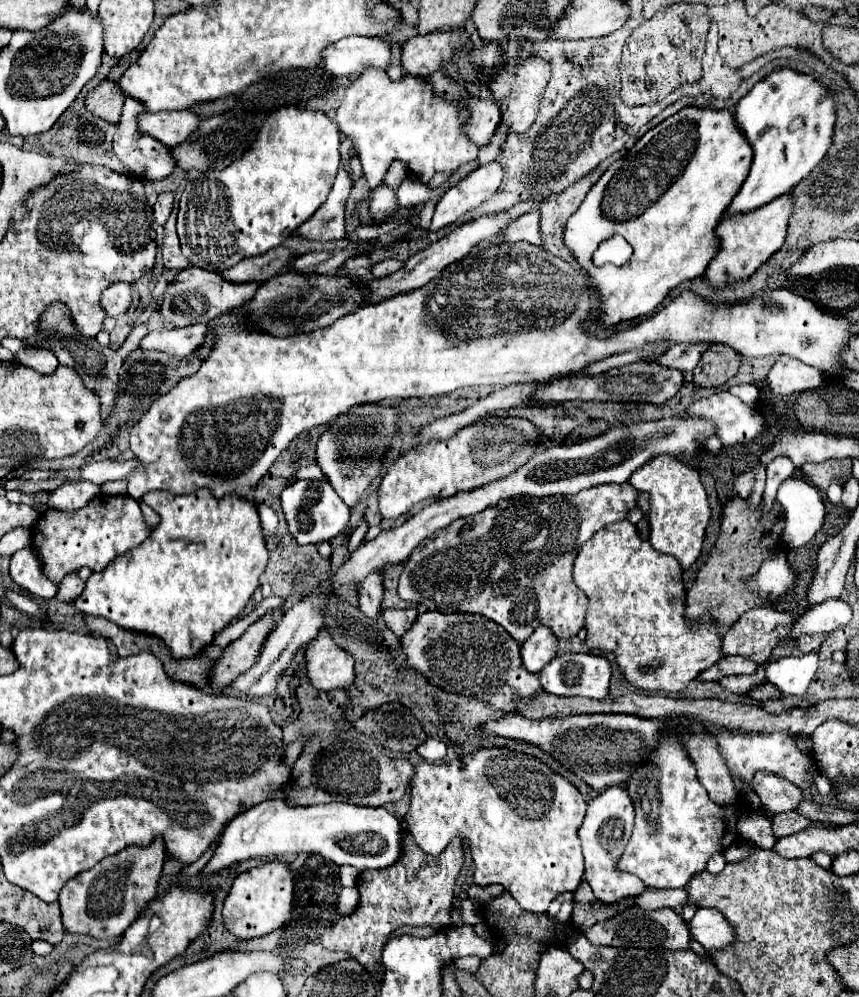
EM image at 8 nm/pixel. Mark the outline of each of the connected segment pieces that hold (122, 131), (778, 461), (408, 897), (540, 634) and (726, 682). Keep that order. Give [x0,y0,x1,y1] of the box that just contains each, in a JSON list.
[[113,96,175,180],[763,456,795,510],[321,830,465,978],[521,628,559,672],[719,664,769,696]]

